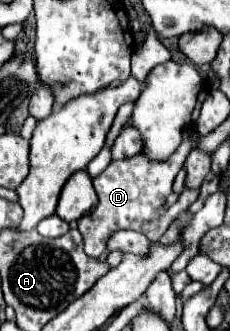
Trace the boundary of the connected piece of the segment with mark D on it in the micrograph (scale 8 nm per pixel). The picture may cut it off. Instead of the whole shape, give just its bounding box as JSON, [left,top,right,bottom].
[78,137,199,259]

